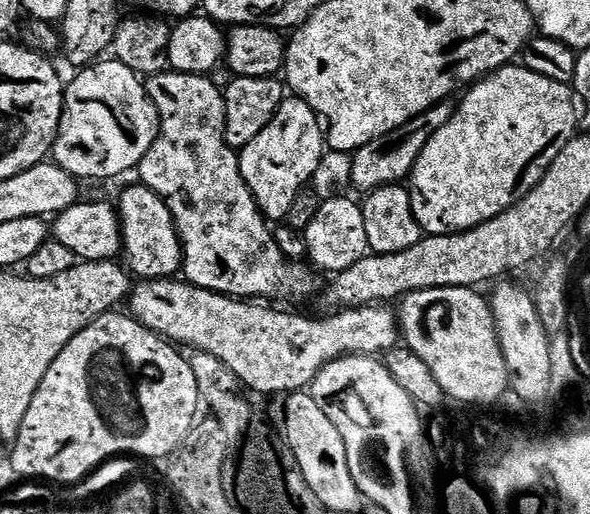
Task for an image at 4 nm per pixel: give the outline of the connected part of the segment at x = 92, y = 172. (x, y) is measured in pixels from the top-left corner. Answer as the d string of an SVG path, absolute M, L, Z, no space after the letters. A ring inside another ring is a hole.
M101 61L98 65L83 70L74 81L70 80L67 85L65 112L67 116L51 153L56 164L62 165L77 177L117 177L136 165L138 168L160 135L162 121L158 102L149 98L140 75L125 61Z

